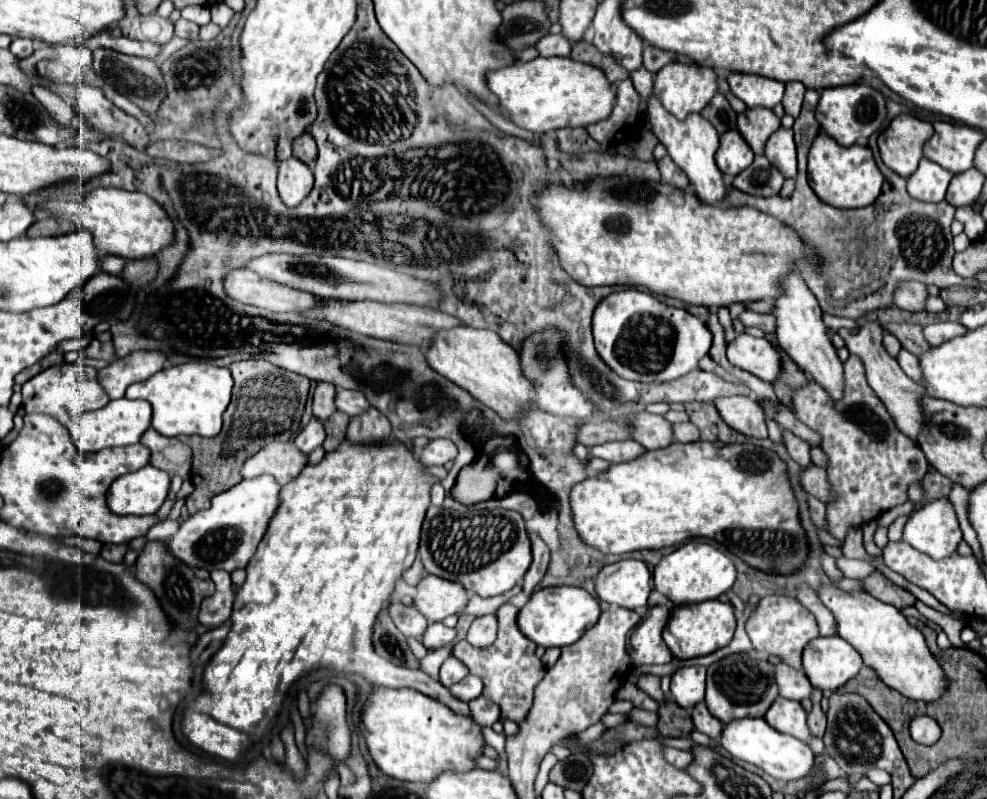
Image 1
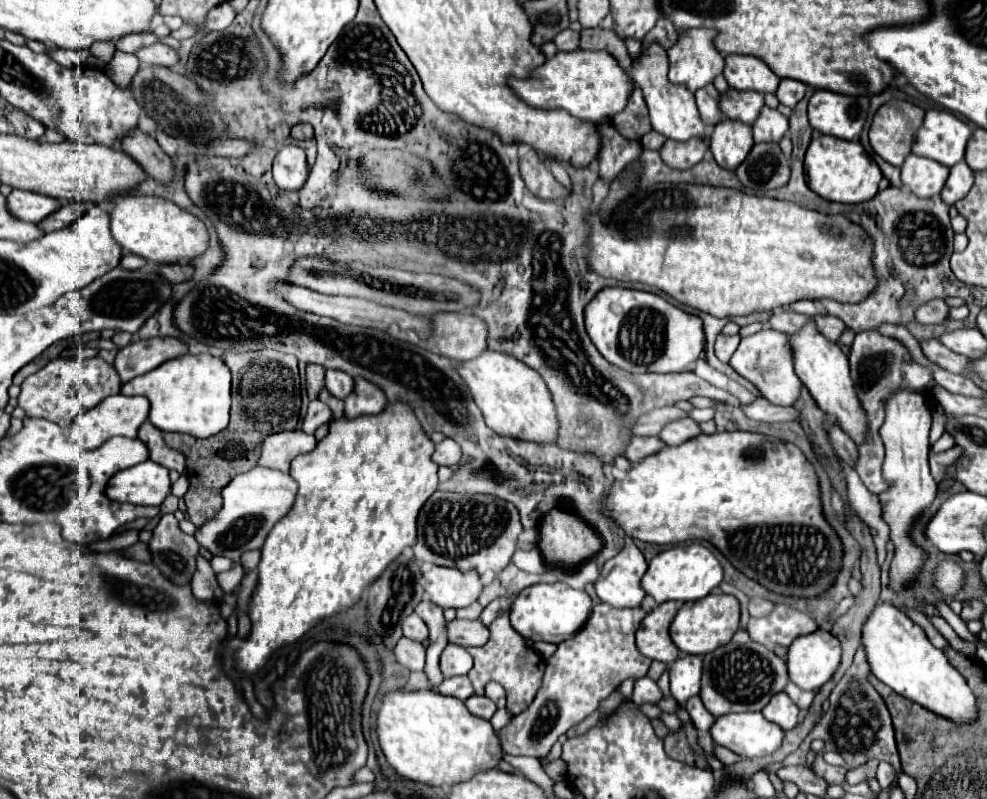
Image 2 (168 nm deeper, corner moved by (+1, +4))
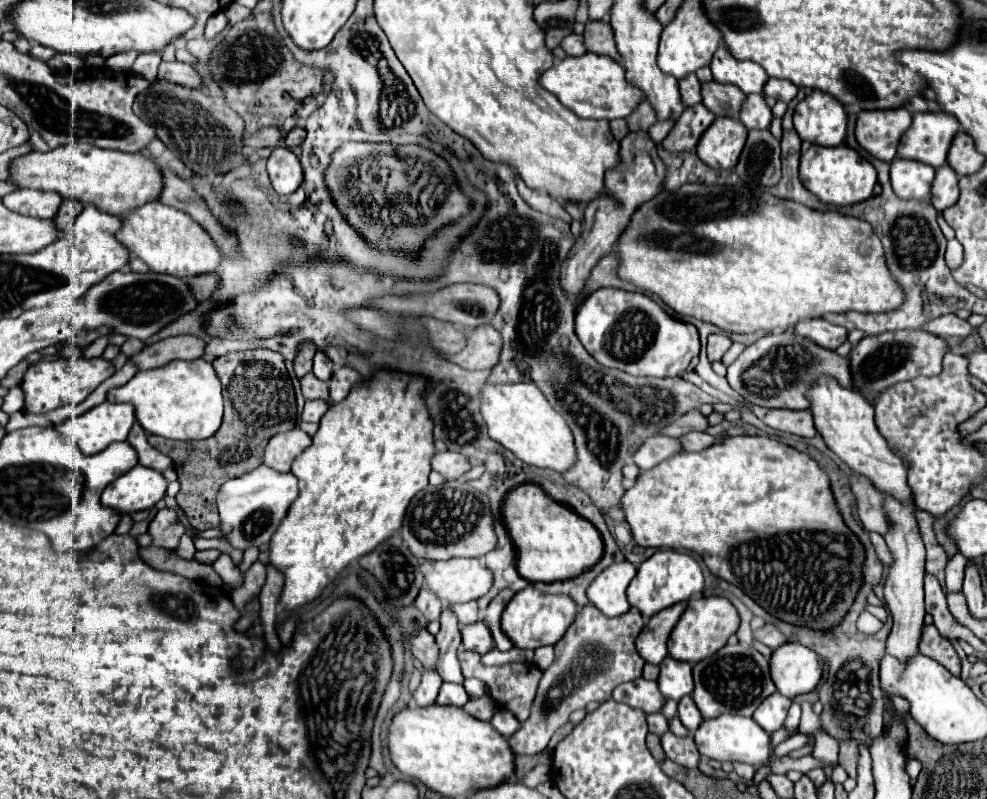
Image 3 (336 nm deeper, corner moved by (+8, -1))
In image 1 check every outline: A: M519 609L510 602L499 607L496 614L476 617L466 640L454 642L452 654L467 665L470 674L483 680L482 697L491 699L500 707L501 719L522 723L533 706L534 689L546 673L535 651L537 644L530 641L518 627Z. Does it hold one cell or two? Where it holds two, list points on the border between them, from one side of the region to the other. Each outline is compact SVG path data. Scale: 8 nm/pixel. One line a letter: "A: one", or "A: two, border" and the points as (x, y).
A: two, border (496, 614), (497, 634), (490, 645), (476, 647), (472, 646), (466, 639)

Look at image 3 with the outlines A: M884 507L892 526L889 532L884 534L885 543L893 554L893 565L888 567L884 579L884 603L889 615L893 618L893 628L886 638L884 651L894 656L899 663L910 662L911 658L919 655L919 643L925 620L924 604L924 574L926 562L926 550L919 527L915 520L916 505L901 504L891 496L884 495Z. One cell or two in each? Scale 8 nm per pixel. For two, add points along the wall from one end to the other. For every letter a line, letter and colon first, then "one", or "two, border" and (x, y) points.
A: one

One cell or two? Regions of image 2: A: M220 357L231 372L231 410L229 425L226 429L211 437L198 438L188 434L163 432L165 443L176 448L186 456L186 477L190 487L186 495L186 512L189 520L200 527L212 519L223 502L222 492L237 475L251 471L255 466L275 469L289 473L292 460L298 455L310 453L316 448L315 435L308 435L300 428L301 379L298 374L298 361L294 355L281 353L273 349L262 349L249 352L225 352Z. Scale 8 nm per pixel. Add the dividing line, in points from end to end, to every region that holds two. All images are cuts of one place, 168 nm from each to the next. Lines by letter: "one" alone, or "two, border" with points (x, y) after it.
A: two, border (299, 427), (268, 434), (262, 440), (256, 461), (257, 465)

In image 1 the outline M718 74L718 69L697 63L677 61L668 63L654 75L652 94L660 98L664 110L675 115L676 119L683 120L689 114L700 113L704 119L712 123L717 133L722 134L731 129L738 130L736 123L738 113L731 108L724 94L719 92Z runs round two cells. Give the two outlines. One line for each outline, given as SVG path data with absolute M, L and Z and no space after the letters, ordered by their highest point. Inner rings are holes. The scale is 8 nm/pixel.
M677 61L668 63L654 75L652 94L660 98L664 110L675 115L676 119L683 120L689 114L701 112L711 98L718 93L718 74L718 69L697 63L679 63Z
M718 91L716 95L711 98L711 101L707 103L706 107L703 107L700 115L712 123L712 127L715 127L717 133L725 133L731 129L738 130L737 127L737 115L734 109L729 105L727 98Z

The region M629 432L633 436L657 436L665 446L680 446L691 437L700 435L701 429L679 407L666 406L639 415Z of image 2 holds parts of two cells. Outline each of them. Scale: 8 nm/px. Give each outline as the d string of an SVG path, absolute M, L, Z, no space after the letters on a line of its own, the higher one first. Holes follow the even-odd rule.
M666 406L655 408L645 415L639 415L635 423L631 424L629 432L633 436L657 436L659 430L663 429L663 424L670 423L671 420L683 419L687 413L677 406Z
M686 416L663 424L663 429L659 430L657 437L665 443L665 446L680 446L691 437L697 437L700 434L699 424Z

